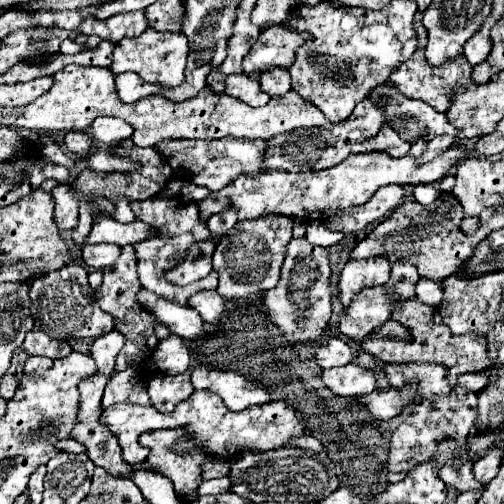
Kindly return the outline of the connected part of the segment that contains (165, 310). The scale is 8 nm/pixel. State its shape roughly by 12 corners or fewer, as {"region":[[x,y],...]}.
{"region":[[143,288],[139,304],[173,334],[193,340],[205,322],[193,308],[167,302]]}

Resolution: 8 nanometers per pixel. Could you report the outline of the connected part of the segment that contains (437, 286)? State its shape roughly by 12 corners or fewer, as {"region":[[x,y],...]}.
{"region":[[441,282],[417,286],[417,298],[433,308],[443,300]]}

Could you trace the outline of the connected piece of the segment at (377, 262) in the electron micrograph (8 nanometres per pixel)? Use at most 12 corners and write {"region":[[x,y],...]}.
{"region":[[387,258],[349,260],[339,272],[343,308],[369,286],[389,280]]}

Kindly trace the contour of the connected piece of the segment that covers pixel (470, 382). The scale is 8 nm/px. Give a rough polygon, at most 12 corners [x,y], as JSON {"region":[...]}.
{"region":[[465,374],[455,386],[475,390],[477,394],[489,384],[489,376]]}

